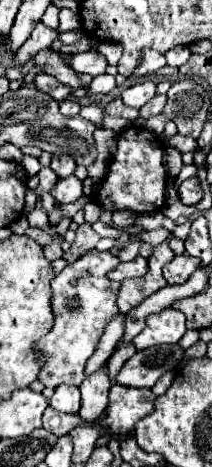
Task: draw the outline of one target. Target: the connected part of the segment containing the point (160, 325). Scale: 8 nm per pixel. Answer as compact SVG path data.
M172 307L150 315L146 321L146 329L134 337L134 347L138 351L154 345L164 345L164 343L178 343L182 335L186 333L186 323L184 315Z

